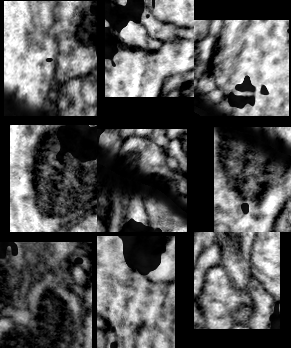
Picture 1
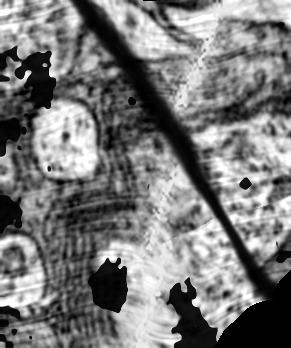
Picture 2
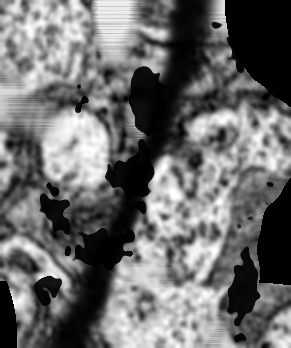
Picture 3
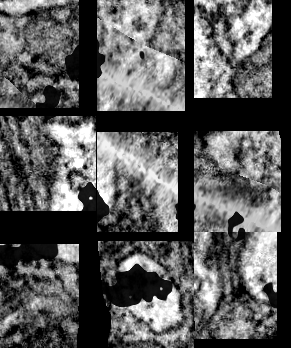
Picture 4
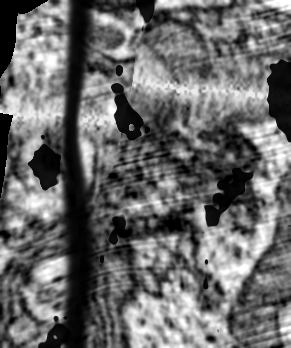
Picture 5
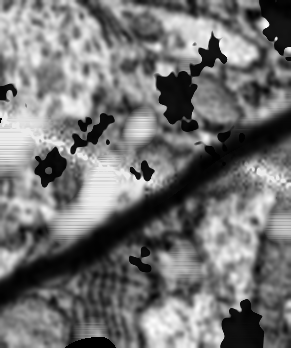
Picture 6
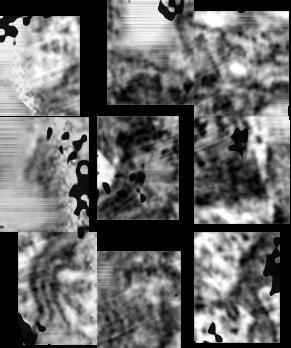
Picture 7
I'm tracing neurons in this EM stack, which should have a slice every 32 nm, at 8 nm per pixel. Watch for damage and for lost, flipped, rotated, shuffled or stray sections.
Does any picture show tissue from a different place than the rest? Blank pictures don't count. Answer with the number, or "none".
1

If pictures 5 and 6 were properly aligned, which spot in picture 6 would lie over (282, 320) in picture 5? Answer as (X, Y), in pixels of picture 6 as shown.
(288, 318)

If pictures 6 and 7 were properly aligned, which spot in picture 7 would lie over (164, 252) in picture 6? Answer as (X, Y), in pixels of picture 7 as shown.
(164, 290)

